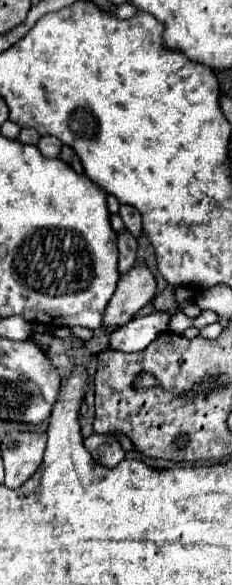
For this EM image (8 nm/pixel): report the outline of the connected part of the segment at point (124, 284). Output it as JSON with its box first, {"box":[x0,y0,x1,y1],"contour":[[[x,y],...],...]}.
{"box":[103,263,157,327],"contour":[[[145,263],[133,267],[127,275],[123,275],[117,283],[117,291],[111,297],[105,315],[103,315],[103,327],[121,327],[123,323],[131,321],[135,313],[147,305],[157,289],[157,281],[151,275]]]}

